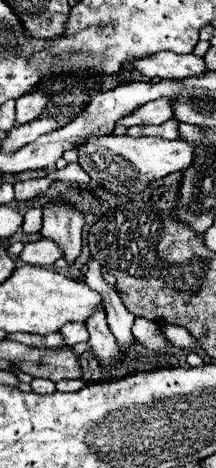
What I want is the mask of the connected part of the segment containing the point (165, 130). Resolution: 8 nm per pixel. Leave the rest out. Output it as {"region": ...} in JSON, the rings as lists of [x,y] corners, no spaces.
{"region":[[[170,118],[160,126],[132,126],[132,128],[126,130],[126,134],[132,134],[132,136],[160,136],[160,138],[166,138],[166,140],[176,140],[178,138],[178,124],[180,122],[176,118]]]}

